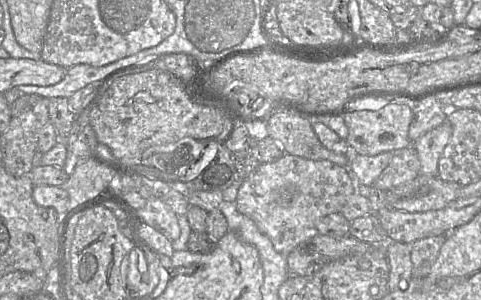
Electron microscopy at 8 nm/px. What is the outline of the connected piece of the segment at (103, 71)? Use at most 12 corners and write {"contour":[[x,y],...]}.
{"contour":[[119,60],[103,66],[78,64],[51,86],[19,85],[20,96],[71,97],[123,69]]}

